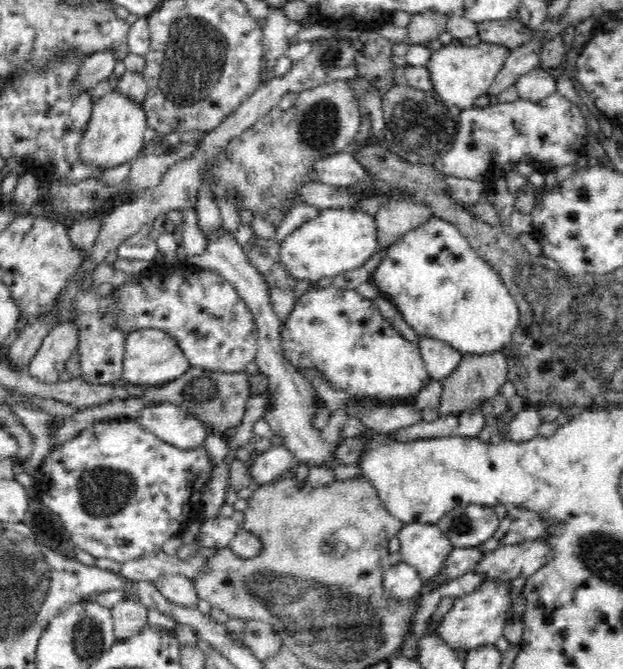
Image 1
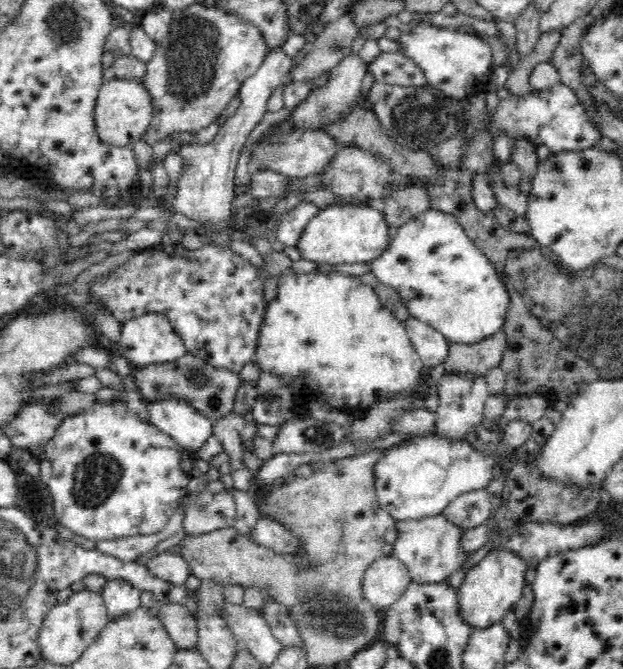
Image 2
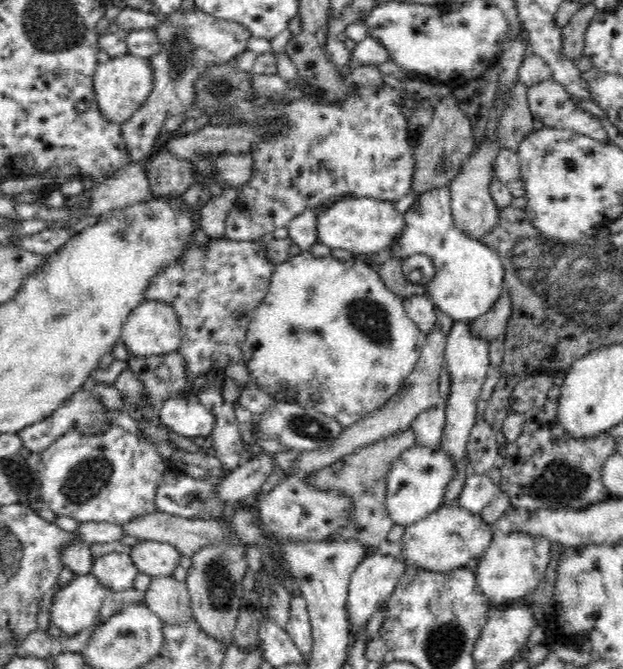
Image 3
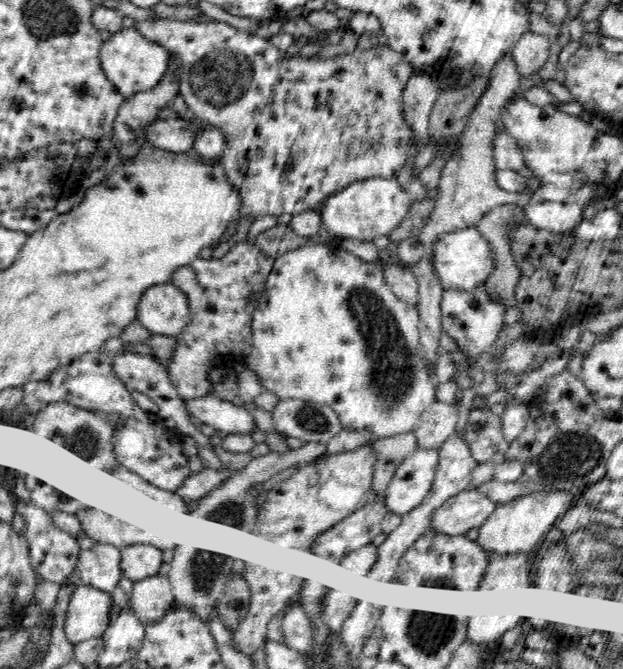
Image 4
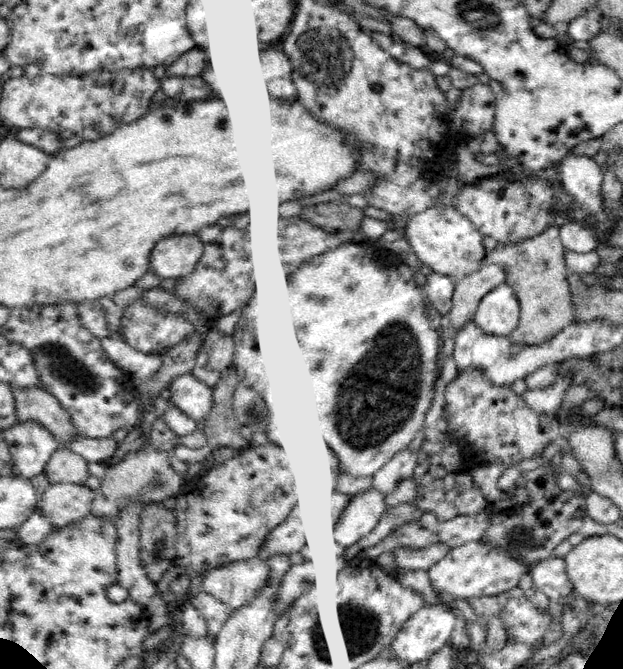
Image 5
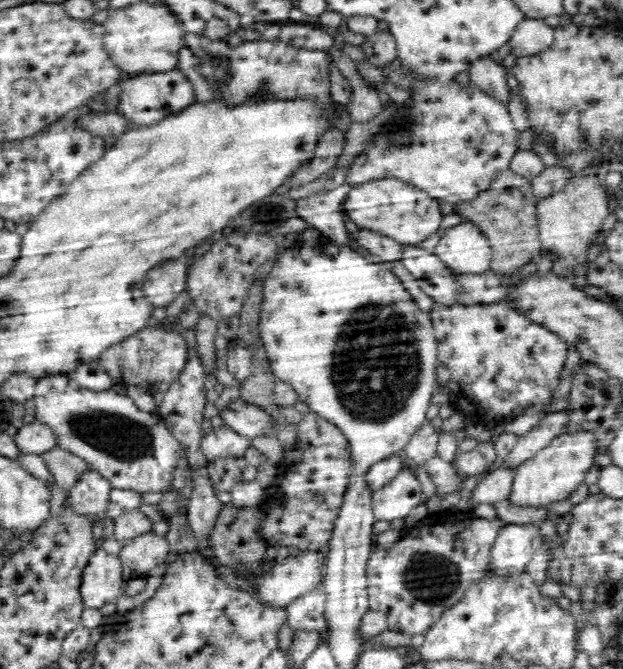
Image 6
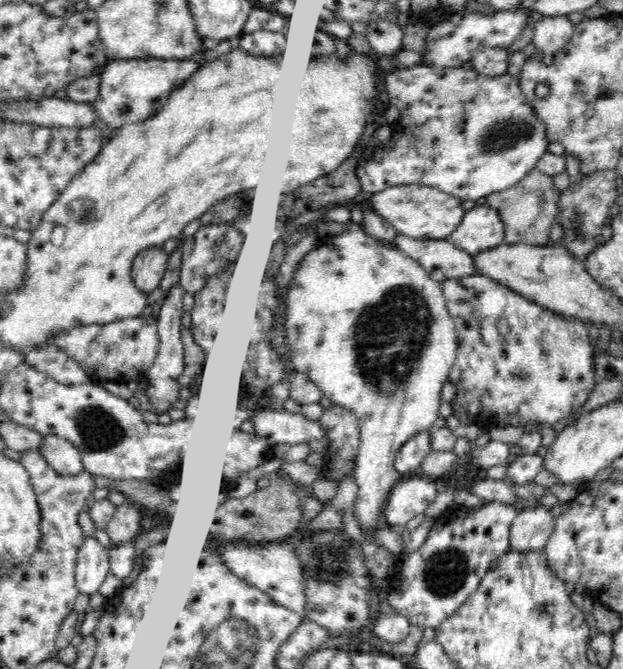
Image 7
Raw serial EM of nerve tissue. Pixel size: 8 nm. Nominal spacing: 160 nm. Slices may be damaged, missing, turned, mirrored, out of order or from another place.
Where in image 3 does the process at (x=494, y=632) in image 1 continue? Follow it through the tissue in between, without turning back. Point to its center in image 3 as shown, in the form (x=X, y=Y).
(x=511, y=569)

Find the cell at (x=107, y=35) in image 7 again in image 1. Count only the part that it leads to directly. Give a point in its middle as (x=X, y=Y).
(x=117, y=131)

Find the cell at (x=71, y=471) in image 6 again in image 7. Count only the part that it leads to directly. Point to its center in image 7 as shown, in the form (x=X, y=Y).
(x=20, y=439)

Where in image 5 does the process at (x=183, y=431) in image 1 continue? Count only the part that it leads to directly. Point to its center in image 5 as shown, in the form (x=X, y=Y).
(x=195, y=400)

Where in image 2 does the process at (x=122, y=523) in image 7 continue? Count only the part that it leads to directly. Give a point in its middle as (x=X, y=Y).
(x=182, y=627)

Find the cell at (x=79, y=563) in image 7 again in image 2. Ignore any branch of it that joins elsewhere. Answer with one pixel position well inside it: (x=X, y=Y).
(x=69, y=630)

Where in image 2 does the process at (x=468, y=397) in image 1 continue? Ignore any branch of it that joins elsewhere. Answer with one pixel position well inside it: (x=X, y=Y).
(x=470, y=363)

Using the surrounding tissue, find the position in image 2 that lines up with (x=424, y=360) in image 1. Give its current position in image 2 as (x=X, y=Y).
(x=420, y=365)

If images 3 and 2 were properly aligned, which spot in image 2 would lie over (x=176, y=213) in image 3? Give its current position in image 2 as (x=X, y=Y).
(x=176, y=215)

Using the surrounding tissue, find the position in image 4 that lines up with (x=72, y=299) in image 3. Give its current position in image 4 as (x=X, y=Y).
(x=80, y=279)

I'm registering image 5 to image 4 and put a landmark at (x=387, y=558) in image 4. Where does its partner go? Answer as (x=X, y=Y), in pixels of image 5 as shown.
(x=300, y=591)

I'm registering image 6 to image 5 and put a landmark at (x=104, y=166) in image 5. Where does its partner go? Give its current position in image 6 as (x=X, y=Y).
(x=70, y=234)

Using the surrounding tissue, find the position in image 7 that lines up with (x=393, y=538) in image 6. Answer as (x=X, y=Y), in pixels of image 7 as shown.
(x=414, y=549)

